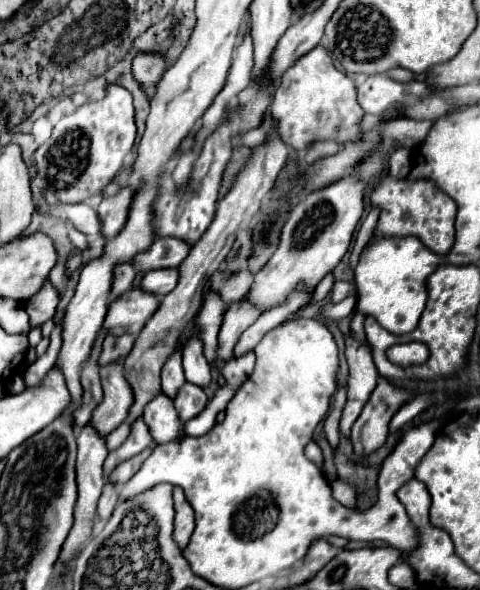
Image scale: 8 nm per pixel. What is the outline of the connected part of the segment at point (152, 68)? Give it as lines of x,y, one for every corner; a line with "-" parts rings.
137,53
133,57
133,67
131,67
131,73
133,73
133,79
139,83
139,87
145,91
147,99
151,101
157,93
157,85
165,73
165,57
159,55
159,53

